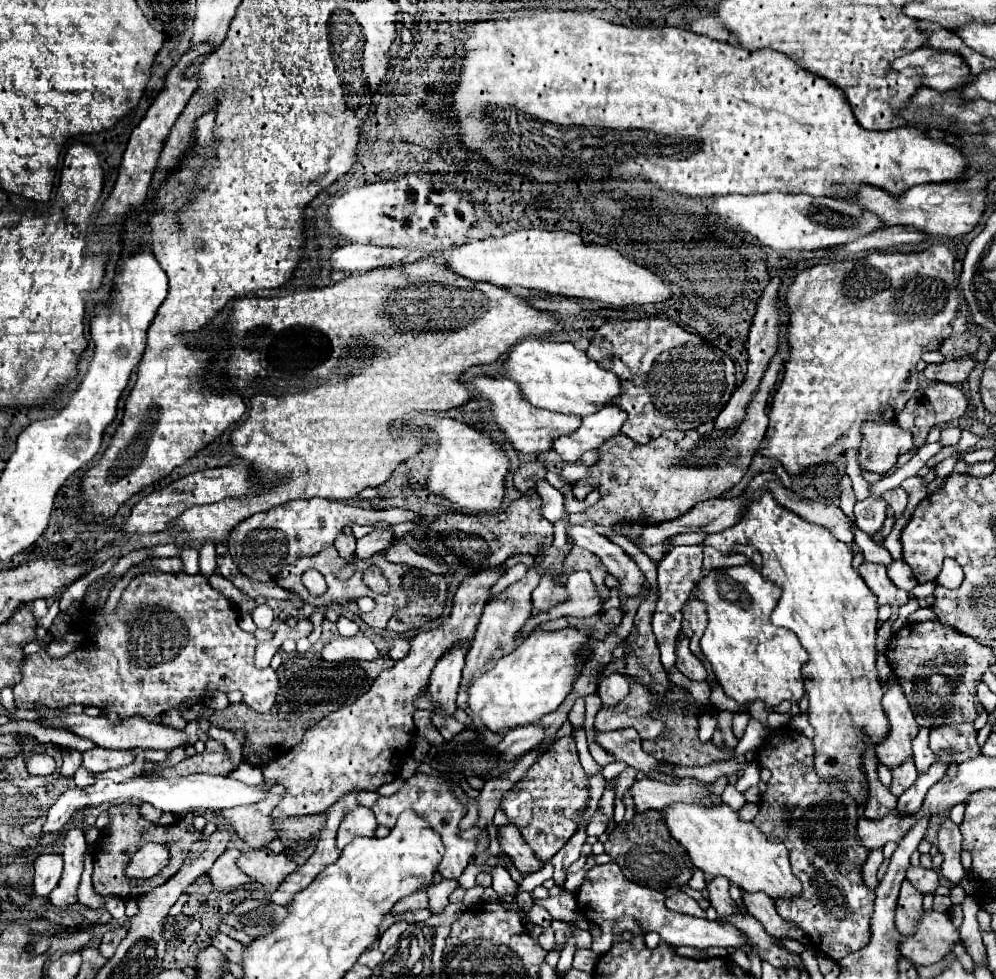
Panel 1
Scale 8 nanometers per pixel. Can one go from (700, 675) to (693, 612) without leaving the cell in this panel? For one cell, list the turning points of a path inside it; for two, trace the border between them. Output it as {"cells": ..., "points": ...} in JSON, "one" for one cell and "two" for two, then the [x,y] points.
{"cells":"two","points":[[682,635],[688,637],[690,651],[704,664],[707,671],[706,680]]}

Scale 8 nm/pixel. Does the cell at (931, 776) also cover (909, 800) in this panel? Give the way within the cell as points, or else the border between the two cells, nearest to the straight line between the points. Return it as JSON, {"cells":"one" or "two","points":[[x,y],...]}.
{"cells":"one","points":[[915,796]]}

